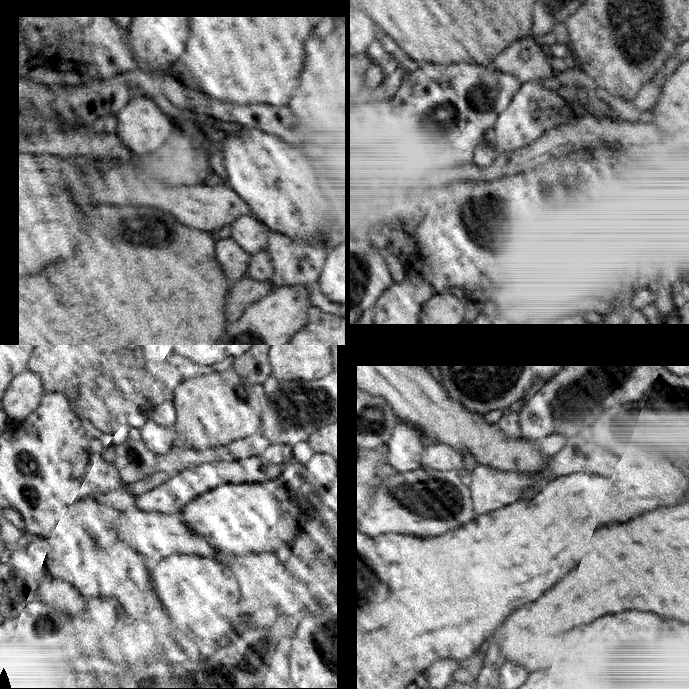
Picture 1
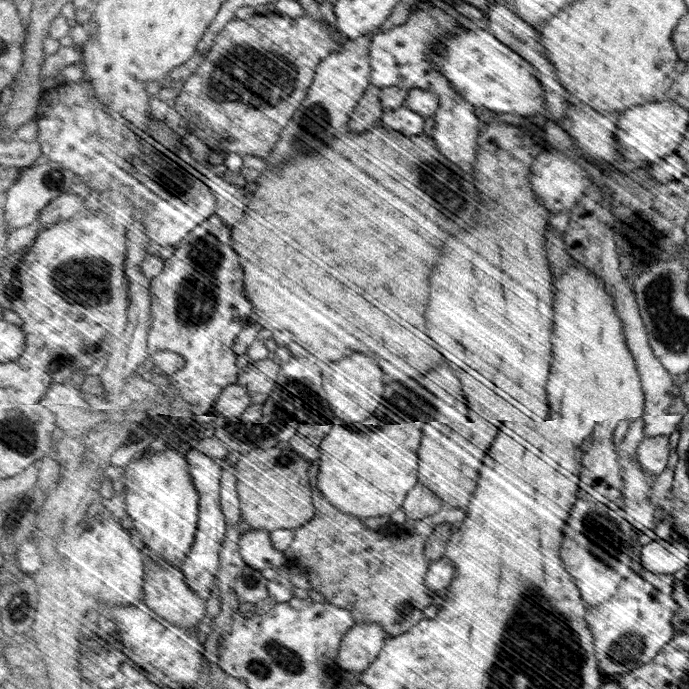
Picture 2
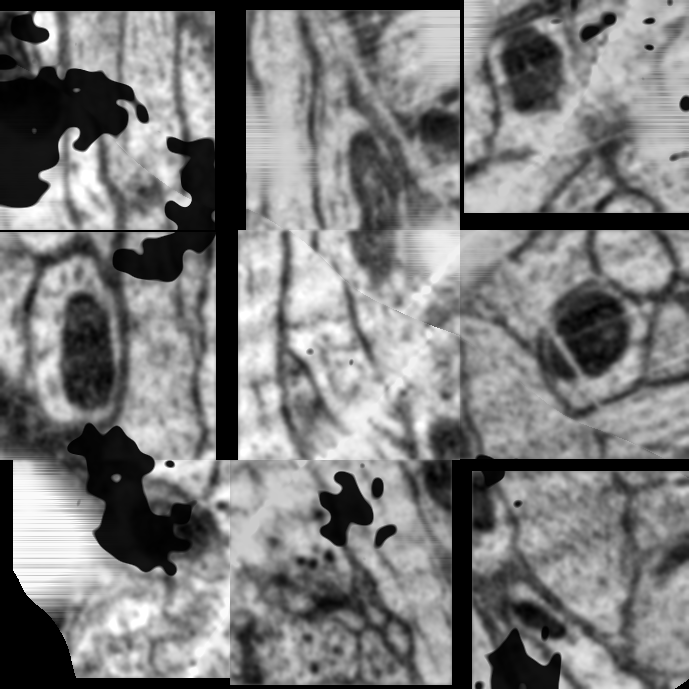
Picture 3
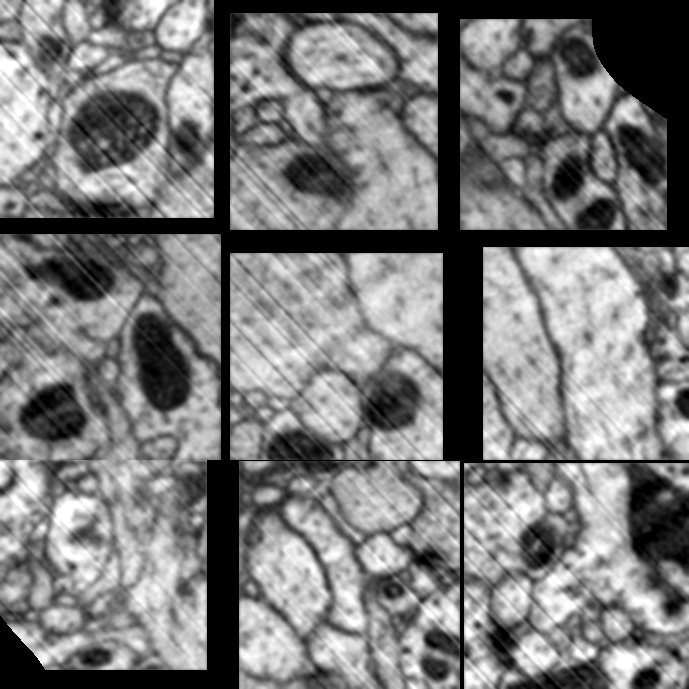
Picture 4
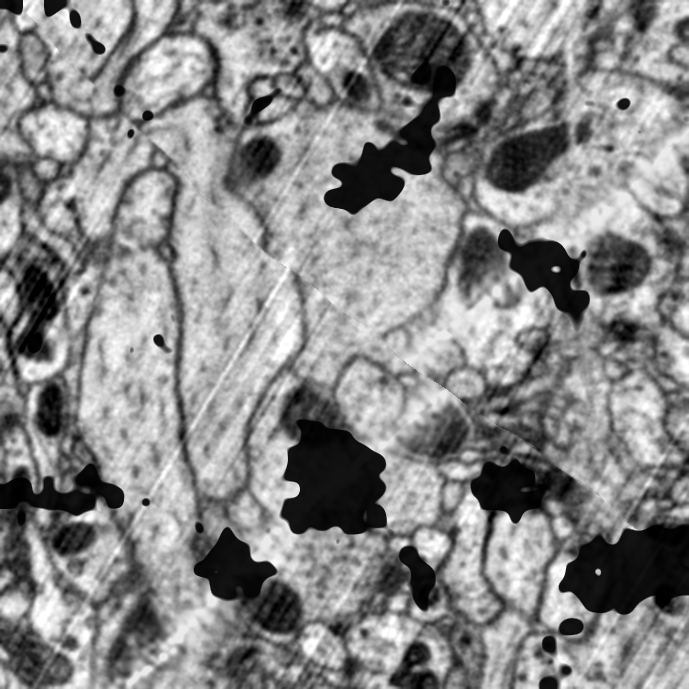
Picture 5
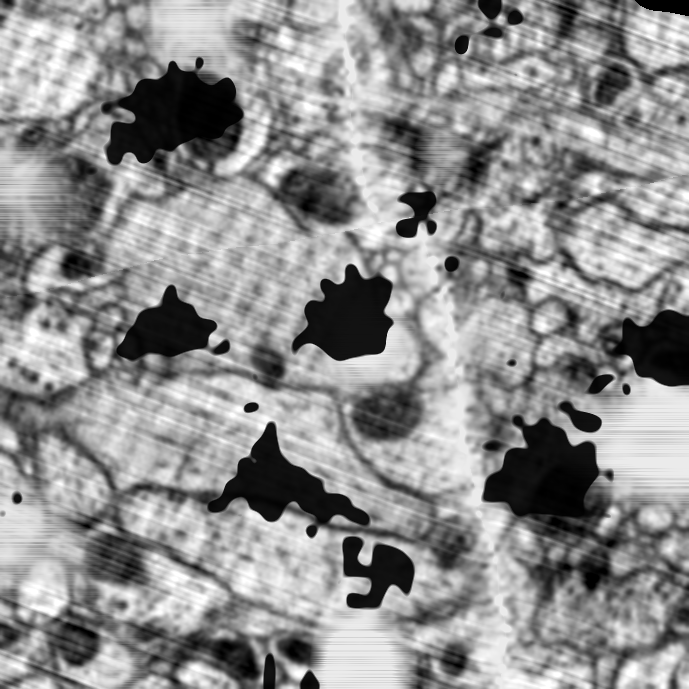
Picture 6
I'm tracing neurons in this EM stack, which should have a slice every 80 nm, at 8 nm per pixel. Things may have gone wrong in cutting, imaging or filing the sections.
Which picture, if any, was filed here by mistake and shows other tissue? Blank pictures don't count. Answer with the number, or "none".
3

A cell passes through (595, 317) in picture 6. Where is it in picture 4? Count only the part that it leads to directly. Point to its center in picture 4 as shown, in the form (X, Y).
(348, 581)

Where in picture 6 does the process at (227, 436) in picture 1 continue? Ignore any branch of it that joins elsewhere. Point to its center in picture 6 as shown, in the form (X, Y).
(496, 338)

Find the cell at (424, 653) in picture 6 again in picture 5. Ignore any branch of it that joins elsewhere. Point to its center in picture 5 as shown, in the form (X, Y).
(89, 550)

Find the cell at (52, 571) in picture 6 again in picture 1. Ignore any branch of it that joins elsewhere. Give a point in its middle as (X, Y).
(158, 34)

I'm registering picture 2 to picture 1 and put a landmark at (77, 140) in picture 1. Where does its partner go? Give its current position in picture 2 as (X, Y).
(553, 248)

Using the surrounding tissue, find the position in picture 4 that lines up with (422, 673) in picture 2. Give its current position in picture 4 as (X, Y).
(579, 602)

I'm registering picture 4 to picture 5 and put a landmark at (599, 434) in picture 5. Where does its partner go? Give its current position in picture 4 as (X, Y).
(128, 536)

